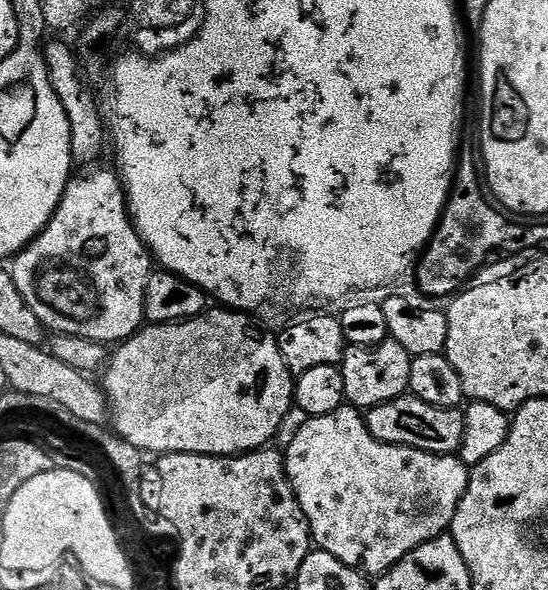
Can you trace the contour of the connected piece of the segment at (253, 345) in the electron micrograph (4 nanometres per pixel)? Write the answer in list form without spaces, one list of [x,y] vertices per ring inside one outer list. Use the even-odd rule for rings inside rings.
[[[213,309],[196,316],[195,319],[183,319],[180,323],[160,323],[143,326],[132,338],[125,340],[117,348],[118,351],[109,356],[104,368],[106,383],[104,390],[108,404],[108,415],[114,424],[113,430],[124,441],[136,445],[144,453],[155,451],[155,456],[163,455],[244,455],[248,451],[261,451],[274,439],[274,434],[282,427],[290,407],[295,406],[295,376],[290,374],[288,365],[284,365],[284,357],[278,348],[277,338],[270,331],[263,329],[251,316],[233,309]]]

